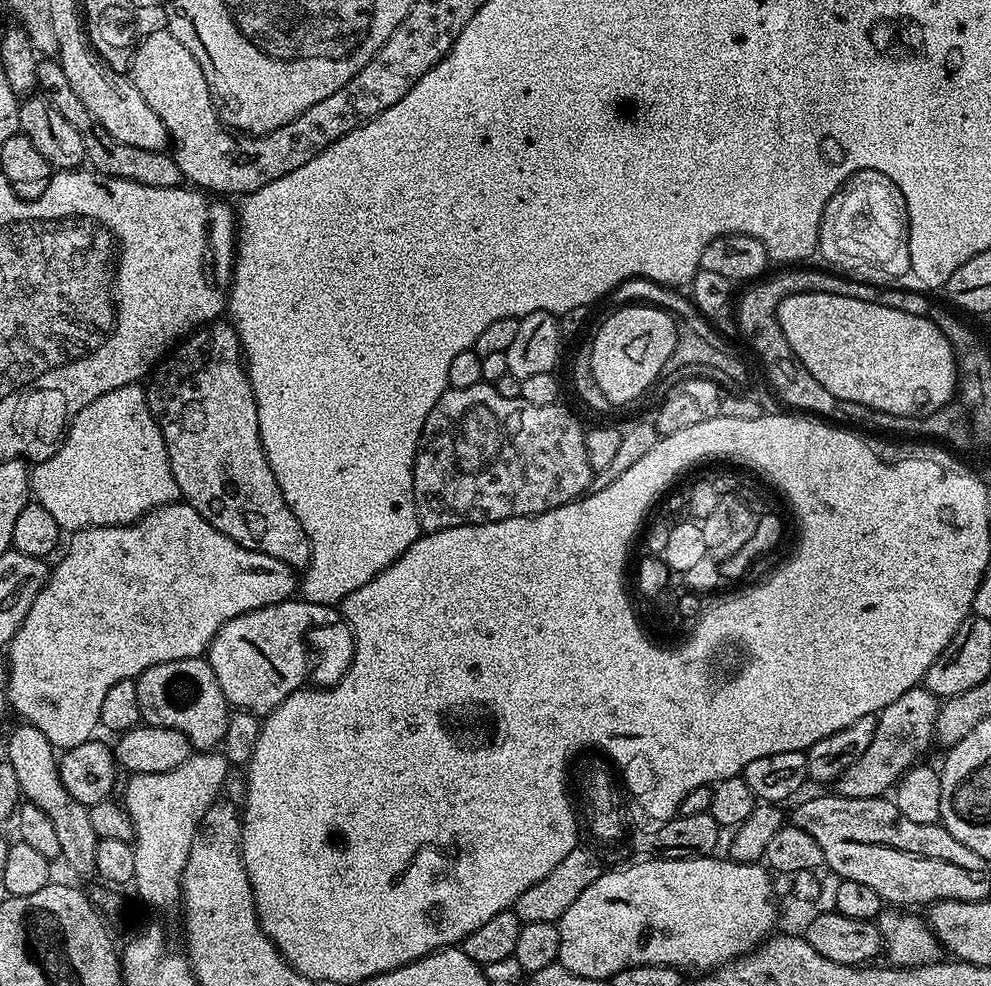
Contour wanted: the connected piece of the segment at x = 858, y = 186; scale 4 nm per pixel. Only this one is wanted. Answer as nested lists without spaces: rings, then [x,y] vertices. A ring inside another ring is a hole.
[[[881,171],[857,173],[854,183],[824,208],[817,251],[827,267],[853,278],[907,277],[911,273],[908,211],[898,186]]]

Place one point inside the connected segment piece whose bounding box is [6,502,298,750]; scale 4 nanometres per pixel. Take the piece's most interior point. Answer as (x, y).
(127, 597)

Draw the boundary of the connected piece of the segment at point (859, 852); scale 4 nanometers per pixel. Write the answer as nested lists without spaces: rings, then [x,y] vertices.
[[[910,836],[910,850],[896,846],[896,844],[888,844],[886,848],[874,848],[874,846],[860,846],[858,842],[850,840],[848,844],[842,842],[842,846],[846,846],[842,850],[842,870],[841,880],[849,880],[850,882],[862,882],[866,886],[870,886],[870,890],[875,890],[881,898],[881,901],[890,903],[892,906],[912,906],[908,904],[920,904],[920,906],[930,906],[930,898],[936,900],[936,892],[938,890],[966,890],[966,880],[968,880],[968,872],[964,870],[962,864],[952,864],[952,860],[948,860],[948,854],[942,856],[934,856],[934,854],[926,854],[918,848],[914,848],[914,836]]]

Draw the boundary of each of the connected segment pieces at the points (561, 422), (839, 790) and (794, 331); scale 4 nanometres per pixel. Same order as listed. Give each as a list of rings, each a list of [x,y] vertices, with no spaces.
[[[481,382],[465,388],[447,388],[434,402],[434,410],[430,410],[430,418],[426,418],[426,426],[420,435],[420,444],[416,448],[416,465],[412,467],[414,478],[414,502],[418,510],[418,522],[421,533],[437,532],[443,528],[457,528],[467,524],[489,524],[506,518],[522,518],[523,516],[537,516],[543,512],[554,510],[563,504],[570,504],[579,500],[592,488],[594,475],[590,466],[590,458],[586,458],[586,438],[584,437],[585,425],[580,425],[580,420],[568,408],[563,408],[563,403],[557,402],[550,406],[534,406],[520,398],[502,398],[498,390],[491,383]]]
[[[917,686],[906,690],[902,698],[894,698],[876,716],[874,738],[866,746],[866,754],[854,762],[834,782],[835,795],[846,798],[883,797],[887,790],[895,789],[899,779],[921,759],[920,756],[931,744],[936,734],[936,719],[940,713],[941,697],[935,696],[930,689]]]
[[[818,292],[790,294],[782,299],[777,308],[777,321],[781,324],[781,332],[786,336],[786,342],[790,344],[790,350],[801,360],[801,364],[808,371],[812,380],[817,380],[826,388],[831,399],[844,400],[845,405],[860,403],[862,406],[873,408],[876,412],[885,412],[891,416],[929,416],[940,408],[948,408],[951,405],[952,395],[958,389],[958,361],[956,352],[950,341],[944,336],[944,332],[933,320],[918,314],[906,314],[906,310],[894,310],[890,306],[875,304],[869,300],[858,298],[846,298],[837,292]]]

